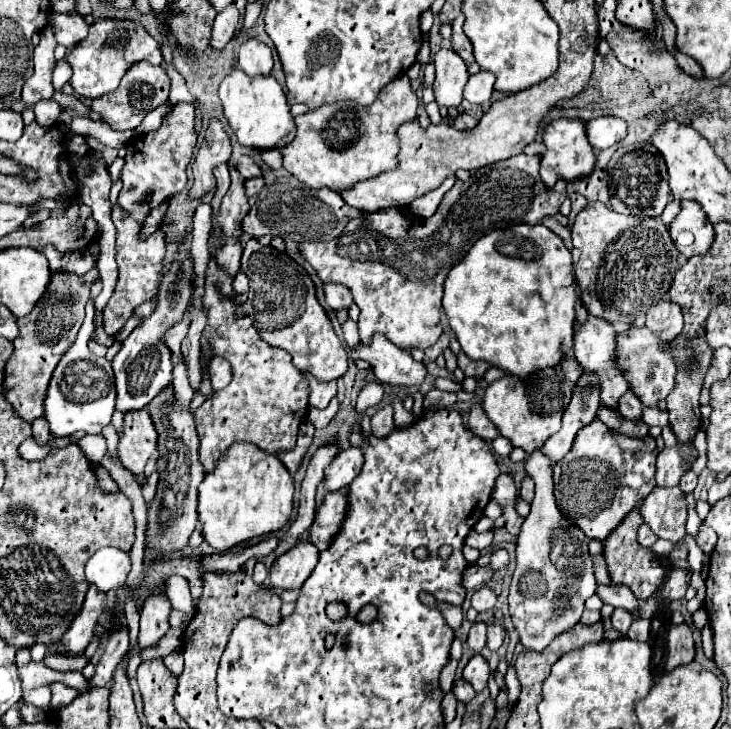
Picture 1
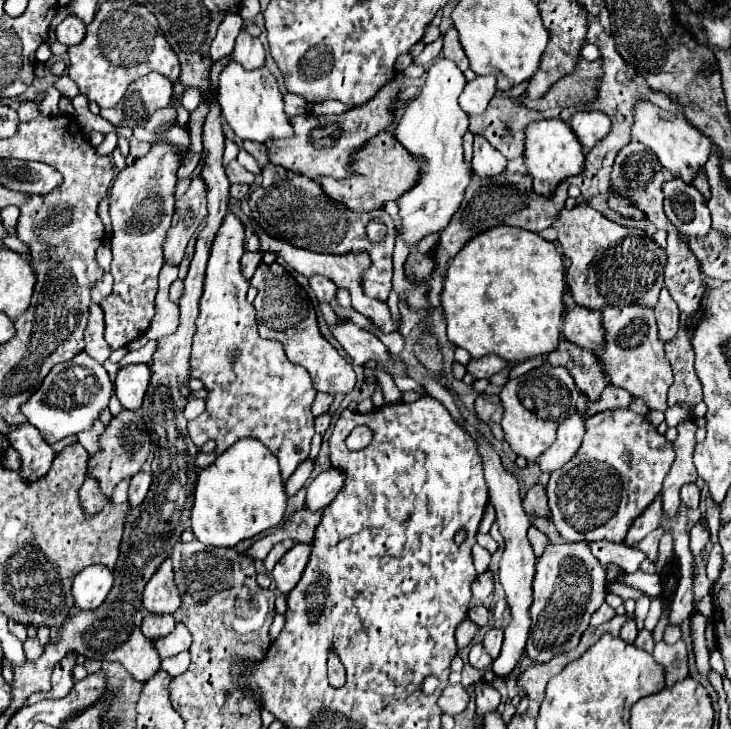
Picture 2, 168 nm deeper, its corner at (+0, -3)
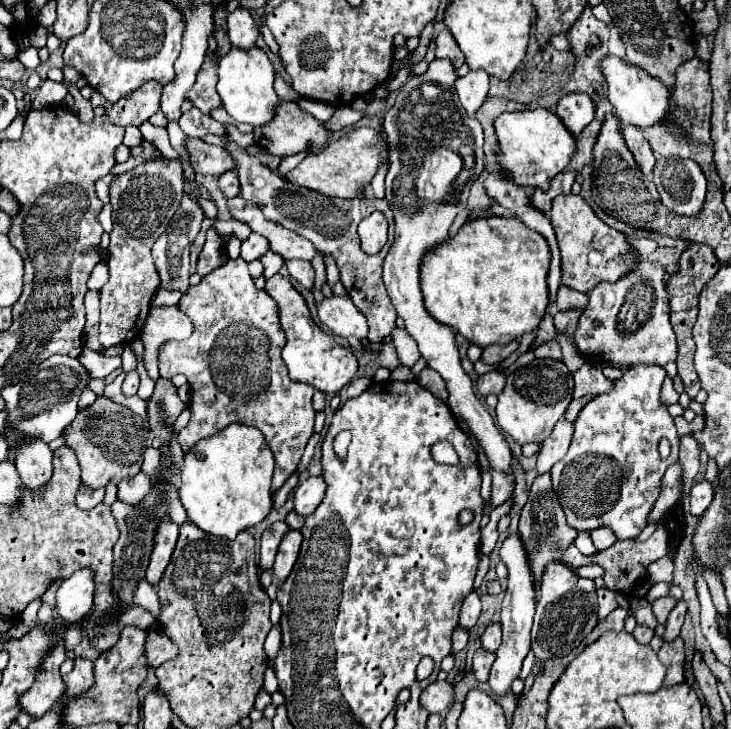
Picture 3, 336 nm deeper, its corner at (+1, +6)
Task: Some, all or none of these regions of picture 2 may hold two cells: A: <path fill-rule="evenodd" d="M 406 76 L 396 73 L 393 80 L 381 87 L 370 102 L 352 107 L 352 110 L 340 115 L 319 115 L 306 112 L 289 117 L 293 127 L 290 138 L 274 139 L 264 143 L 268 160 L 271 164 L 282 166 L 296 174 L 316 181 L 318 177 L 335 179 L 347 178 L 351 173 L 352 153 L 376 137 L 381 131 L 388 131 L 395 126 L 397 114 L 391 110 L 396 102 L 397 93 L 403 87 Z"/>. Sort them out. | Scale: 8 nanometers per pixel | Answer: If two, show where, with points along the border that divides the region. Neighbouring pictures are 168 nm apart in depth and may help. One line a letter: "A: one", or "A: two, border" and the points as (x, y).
A: one

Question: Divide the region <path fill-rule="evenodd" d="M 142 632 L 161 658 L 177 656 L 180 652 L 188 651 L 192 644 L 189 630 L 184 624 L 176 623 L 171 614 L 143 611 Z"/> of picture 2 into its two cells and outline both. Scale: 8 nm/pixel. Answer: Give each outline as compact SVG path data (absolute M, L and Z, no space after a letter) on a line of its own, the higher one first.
M143 611L142 632L148 641L173 632L176 620L171 614L153 614Z
M176 623L173 632L152 639L151 643L161 658L171 657L188 651L192 644L192 637L184 624Z

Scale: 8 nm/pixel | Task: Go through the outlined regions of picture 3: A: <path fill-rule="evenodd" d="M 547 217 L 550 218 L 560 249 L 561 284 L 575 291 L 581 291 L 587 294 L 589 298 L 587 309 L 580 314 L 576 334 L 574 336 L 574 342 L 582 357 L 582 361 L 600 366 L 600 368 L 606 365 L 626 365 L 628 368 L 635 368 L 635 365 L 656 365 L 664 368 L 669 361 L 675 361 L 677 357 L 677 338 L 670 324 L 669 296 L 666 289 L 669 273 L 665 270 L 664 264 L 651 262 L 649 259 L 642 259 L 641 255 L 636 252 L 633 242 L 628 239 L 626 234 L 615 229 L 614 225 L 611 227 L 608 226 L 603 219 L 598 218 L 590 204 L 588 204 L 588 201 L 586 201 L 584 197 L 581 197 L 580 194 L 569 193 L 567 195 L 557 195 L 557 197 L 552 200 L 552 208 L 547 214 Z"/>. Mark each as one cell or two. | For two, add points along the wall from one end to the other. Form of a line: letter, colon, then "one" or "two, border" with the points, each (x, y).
A: two, border (641, 258), (638, 261), (638, 265), (628, 275), (614, 281), (601, 281), (587, 294)

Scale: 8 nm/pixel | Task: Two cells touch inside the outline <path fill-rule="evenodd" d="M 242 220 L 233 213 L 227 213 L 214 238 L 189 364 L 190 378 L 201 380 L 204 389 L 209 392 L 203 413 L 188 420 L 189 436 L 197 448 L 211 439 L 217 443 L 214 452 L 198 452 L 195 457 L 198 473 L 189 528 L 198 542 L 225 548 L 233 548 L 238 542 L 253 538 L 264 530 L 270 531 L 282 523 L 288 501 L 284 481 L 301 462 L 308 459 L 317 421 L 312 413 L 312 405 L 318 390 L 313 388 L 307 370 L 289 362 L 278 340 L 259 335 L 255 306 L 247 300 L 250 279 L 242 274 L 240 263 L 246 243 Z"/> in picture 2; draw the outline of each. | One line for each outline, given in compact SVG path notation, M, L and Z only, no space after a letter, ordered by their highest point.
M227 213L210 251L189 364L190 378L201 380L209 394L205 398L205 410L197 418L188 420L187 429L191 441L197 448L201 448L211 439L217 443L216 450L210 454L198 452L195 457L198 469L207 468L219 454L223 454L238 440L255 438L263 442L277 457L281 478L286 481L297 466L309 457L317 421L312 413L312 405L318 390L313 388L311 376L305 368L289 362L283 345L278 340L265 339L259 335L255 306L247 300L250 279L242 274L240 263L246 243L246 231L242 220L233 213Z
M255 438L238 440L223 454L219 454L207 468L198 469L189 528L198 542L209 546L233 548L238 542L253 538L264 530L270 531L282 523L288 501L285 488L277 457L267 446Z

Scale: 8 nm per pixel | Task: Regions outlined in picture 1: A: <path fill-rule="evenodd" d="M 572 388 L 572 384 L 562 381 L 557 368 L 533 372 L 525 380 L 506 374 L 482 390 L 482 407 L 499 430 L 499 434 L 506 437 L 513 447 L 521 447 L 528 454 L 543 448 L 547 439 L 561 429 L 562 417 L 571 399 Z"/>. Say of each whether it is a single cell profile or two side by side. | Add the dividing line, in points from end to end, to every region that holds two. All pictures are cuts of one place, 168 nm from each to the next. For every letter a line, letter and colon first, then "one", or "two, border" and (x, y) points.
A: one

